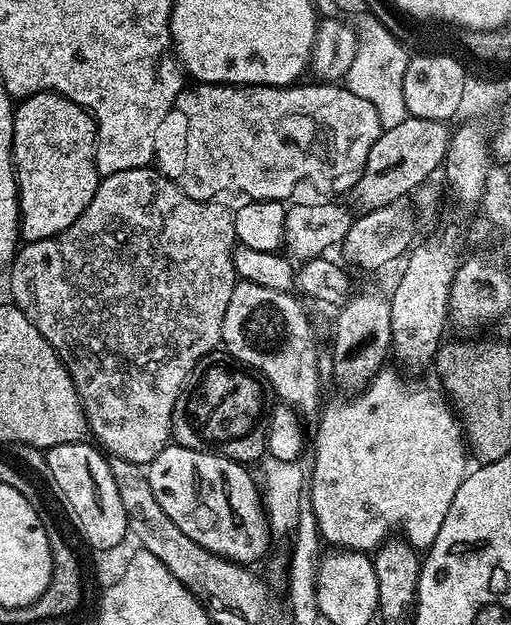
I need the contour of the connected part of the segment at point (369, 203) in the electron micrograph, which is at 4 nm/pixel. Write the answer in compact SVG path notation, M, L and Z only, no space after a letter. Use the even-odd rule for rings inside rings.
M411 116L396 124L396 128L388 128L383 130L382 134L376 140L376 144L372 144L372 152L368 152L368 164L364 168L364 172L360 176L360 180L355 184L352 191L353 205L359 206L362 212L380 212L384 208L384 204L392 204L393 202L401 202L407 196L417 191L419 188L427 185L431 181L430 177L434 173L443 169L446 161L446 153L450 147L450 135L452 126L449 121L441 122L440 120L418 119Z

